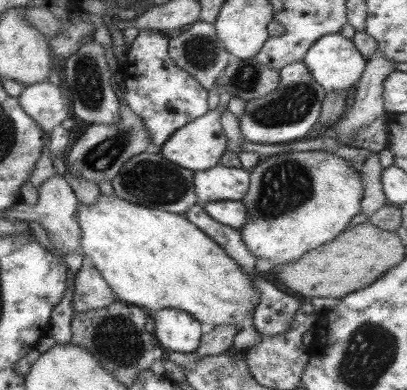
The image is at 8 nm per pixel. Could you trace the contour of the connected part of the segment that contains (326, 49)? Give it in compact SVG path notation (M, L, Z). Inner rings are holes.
M335 32L326 33L324 36L318 37L313 41L305 50L301 60L310 71L313 79L326 93L346 93L349 87L355 85L356 81L359 79L367 59L355 49L355 46L349 38L345 38L339 32Z

